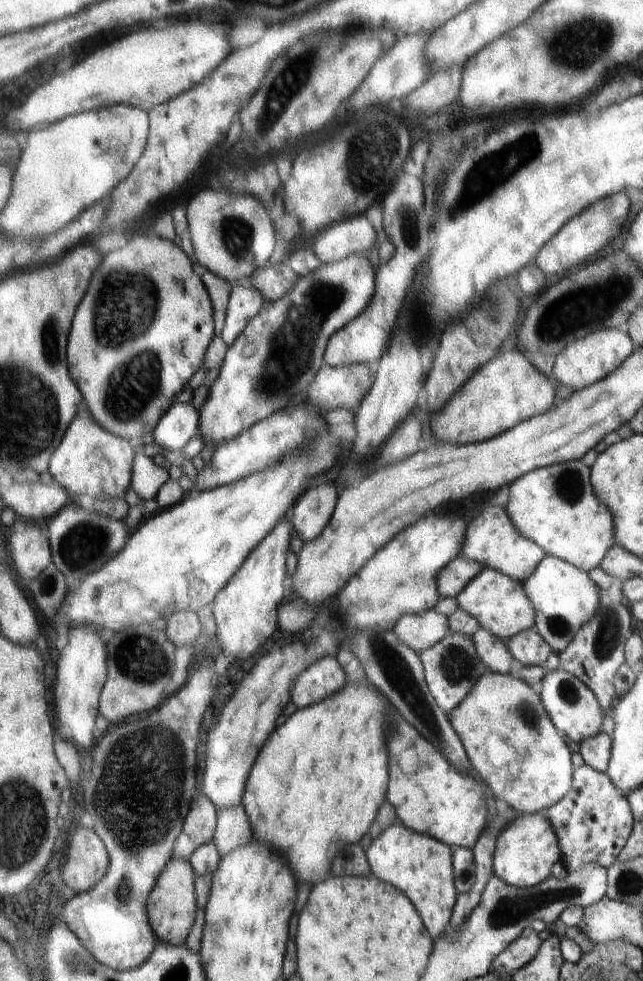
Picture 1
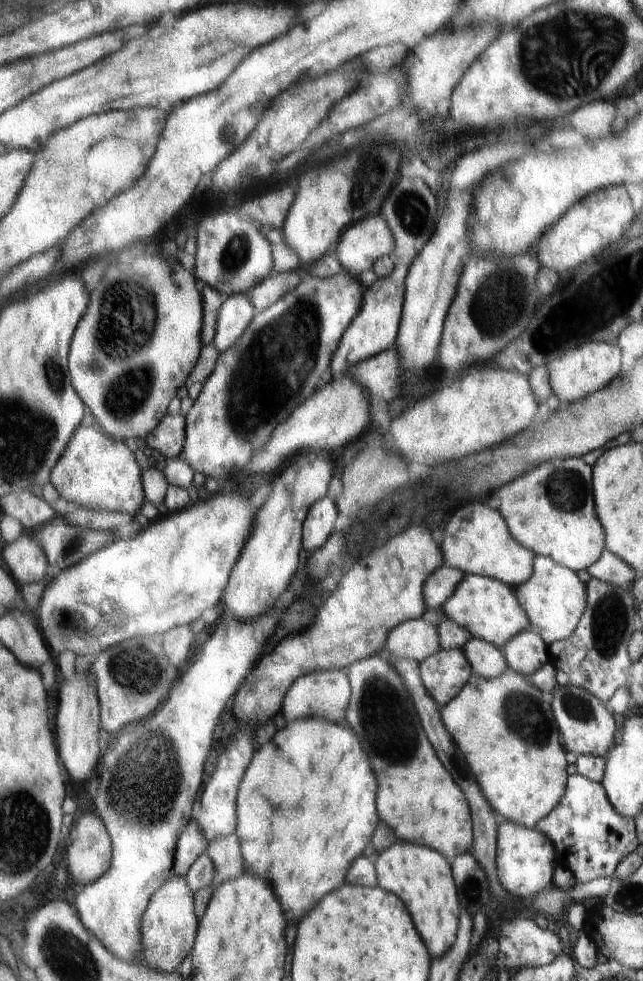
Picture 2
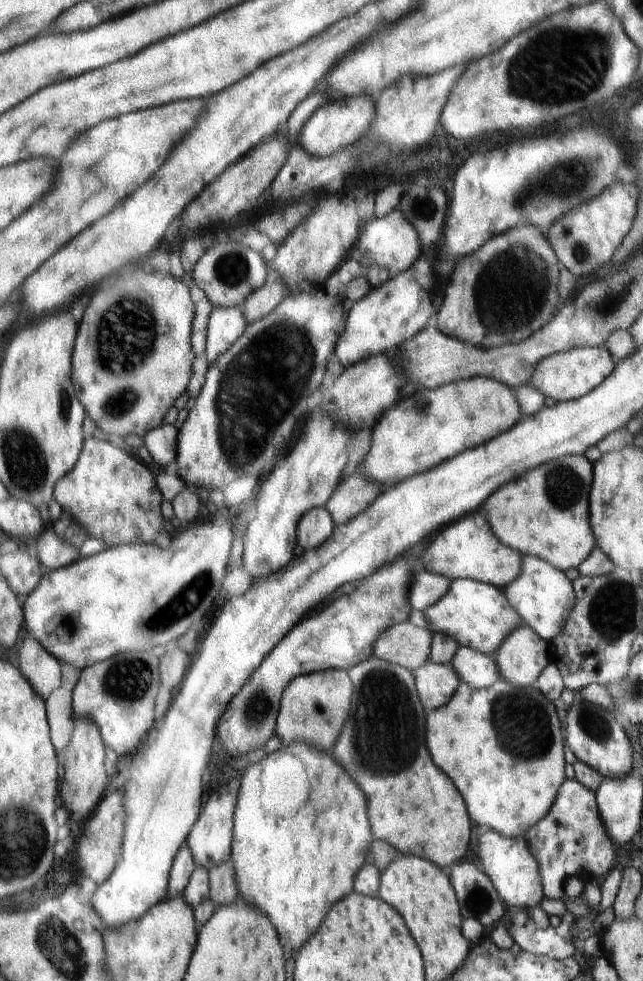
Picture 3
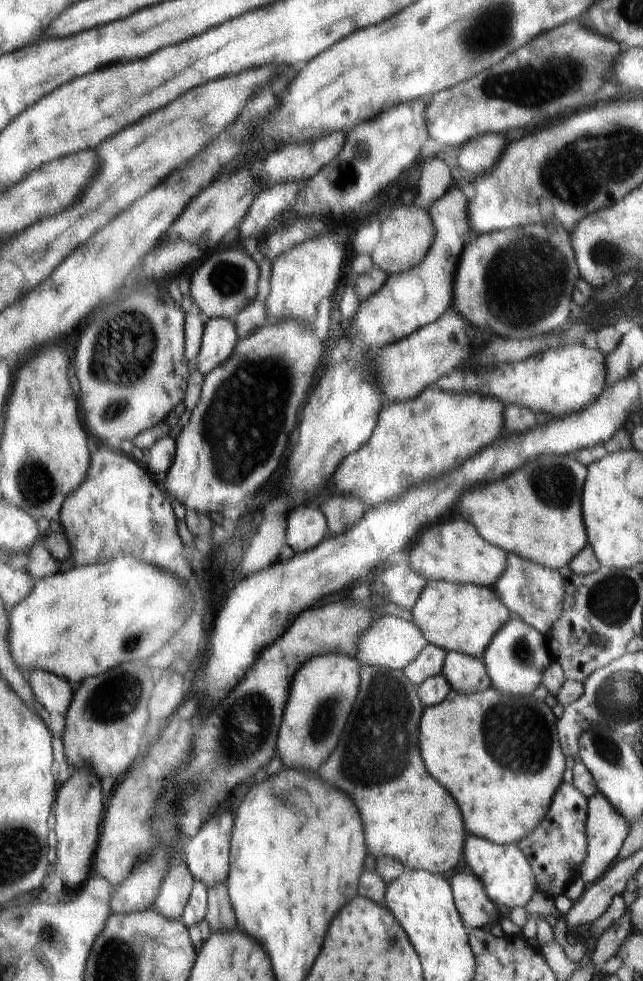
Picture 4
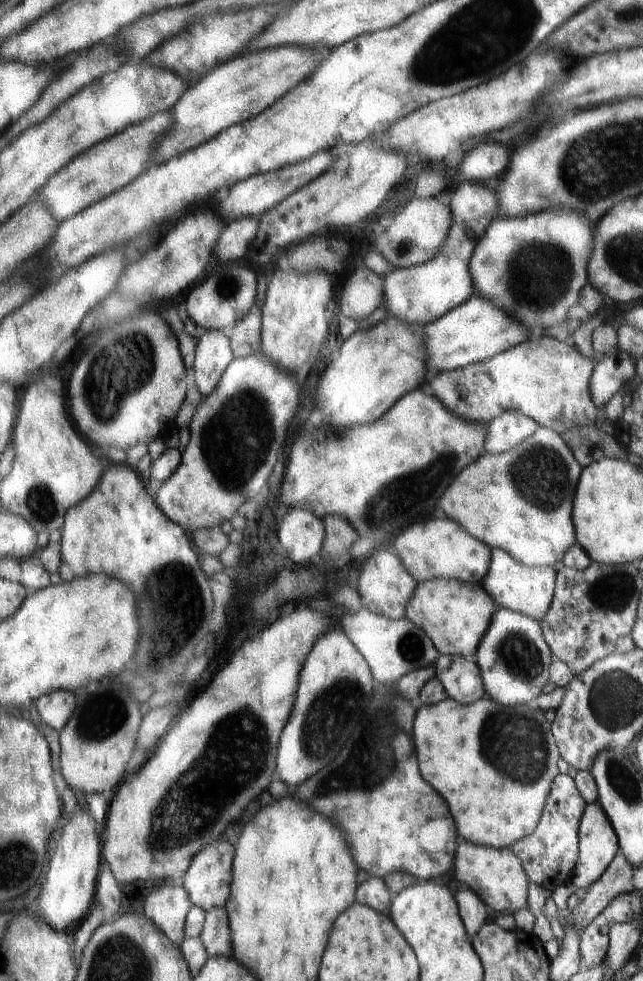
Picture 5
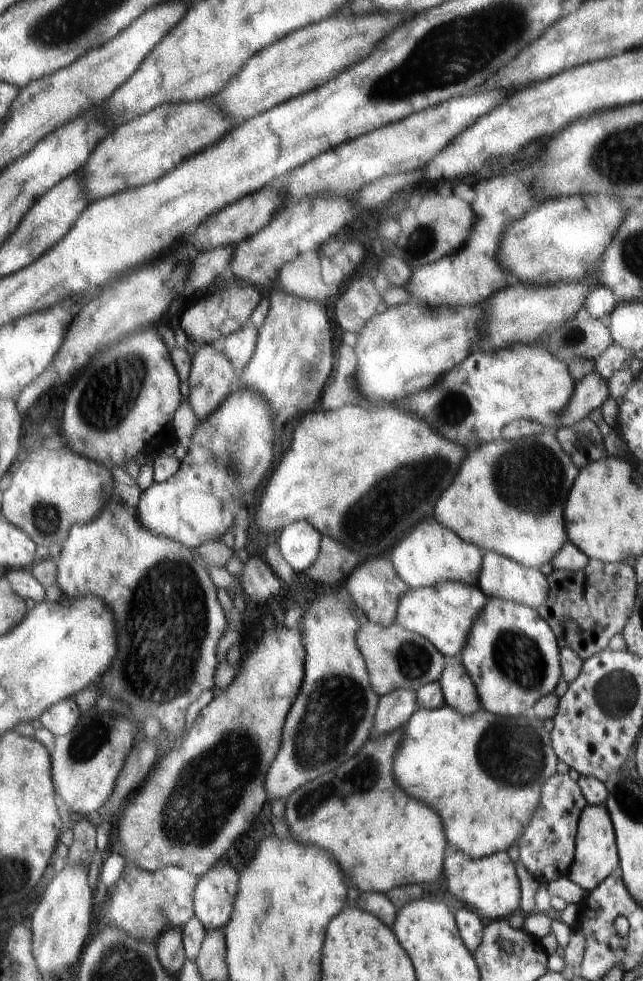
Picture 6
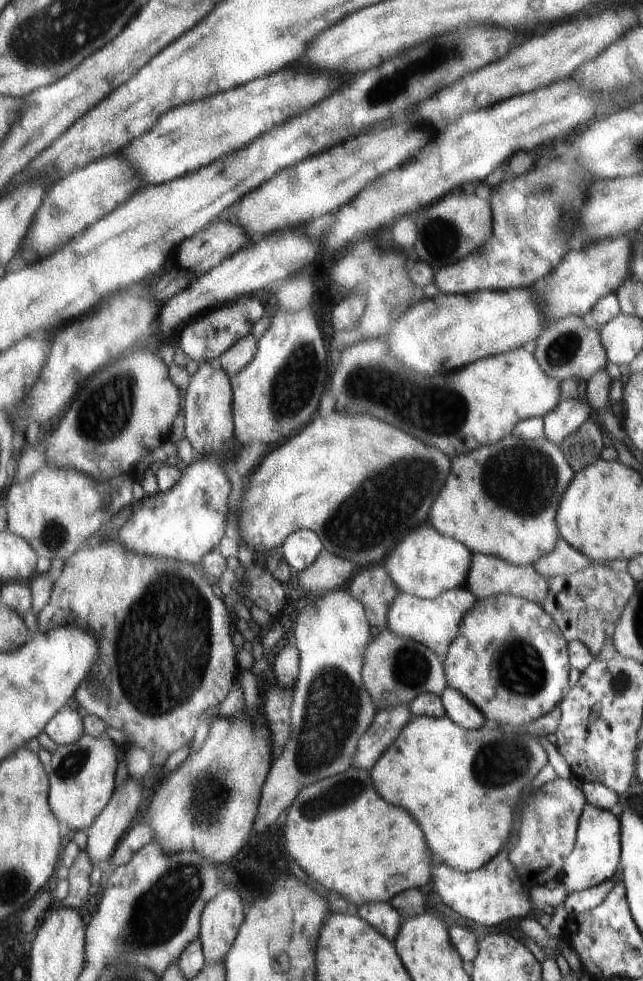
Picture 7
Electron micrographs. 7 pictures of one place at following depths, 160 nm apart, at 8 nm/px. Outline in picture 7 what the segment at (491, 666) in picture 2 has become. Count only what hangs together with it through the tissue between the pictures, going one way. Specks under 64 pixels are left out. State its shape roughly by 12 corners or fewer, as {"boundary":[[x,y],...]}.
{"boundary":[[447,685],[441,698],[447,716],[464,730],[480,730],[485,716]]}

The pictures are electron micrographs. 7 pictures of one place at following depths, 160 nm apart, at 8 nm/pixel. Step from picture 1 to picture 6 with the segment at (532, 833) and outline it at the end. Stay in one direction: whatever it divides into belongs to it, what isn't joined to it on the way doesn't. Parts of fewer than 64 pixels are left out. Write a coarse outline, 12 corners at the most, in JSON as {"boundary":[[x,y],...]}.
{"boundary":[[450,848],[448,892],[484,918],[520,906],[516,868],[502,851],[473,861]]}

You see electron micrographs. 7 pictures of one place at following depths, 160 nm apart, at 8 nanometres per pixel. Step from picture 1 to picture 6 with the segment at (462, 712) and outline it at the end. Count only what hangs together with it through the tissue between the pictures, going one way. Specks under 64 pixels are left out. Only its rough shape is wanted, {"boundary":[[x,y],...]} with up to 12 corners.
{"boundary":[[417,708],[394,778],[473,861],[556,770],[531,713]]}

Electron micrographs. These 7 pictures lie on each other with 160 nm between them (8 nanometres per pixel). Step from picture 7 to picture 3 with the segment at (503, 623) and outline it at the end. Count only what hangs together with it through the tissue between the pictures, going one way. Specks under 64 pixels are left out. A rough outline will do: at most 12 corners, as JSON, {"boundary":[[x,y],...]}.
{"boundary":[[521,624],[493,654],[501,678],[530,687],[548,648]]}

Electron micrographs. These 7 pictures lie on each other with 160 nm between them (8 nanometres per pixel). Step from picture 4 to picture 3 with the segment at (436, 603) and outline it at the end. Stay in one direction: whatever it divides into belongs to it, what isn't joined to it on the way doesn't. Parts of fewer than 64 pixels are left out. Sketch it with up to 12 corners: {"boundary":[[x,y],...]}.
{"boundary":[[452,579],[426,628],[489,656],[522,624],[503,590]]}

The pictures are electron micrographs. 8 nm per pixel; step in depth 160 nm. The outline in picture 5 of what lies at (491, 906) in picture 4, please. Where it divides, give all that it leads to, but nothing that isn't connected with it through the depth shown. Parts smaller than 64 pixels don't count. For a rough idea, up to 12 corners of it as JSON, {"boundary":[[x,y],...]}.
{"boundary":[[472,889],[456,894],[462,922],[473,937],[486,922],[486,905]]}

